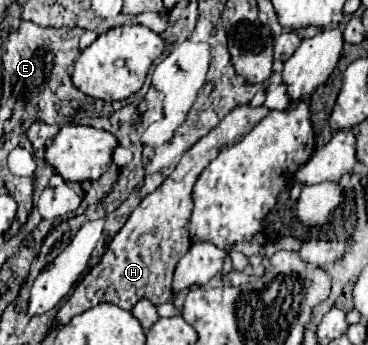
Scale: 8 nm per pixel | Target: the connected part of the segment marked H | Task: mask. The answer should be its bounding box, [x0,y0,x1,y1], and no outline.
[57,104,267,326]

